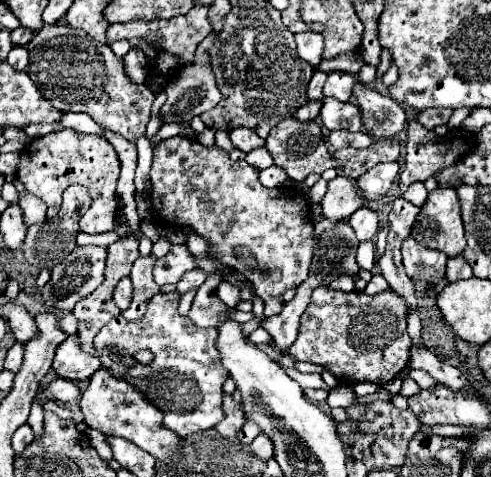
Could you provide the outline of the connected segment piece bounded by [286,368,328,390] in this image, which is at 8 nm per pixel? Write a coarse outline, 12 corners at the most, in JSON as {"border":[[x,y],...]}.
{"border":[[288,368],[288,372],[304,390],[326,388],[320,374],[302,374]]}

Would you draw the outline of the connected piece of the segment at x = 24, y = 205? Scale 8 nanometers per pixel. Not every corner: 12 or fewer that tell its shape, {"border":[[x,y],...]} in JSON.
{"border":[[34,194],[20,196],[24,224],[46,220],[46,206]]}

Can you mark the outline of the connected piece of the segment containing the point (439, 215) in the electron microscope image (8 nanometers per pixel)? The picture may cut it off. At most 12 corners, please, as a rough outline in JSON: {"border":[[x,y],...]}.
{"border":[[454,188],[424,202],[412,238],[446,256],[466,246]]}

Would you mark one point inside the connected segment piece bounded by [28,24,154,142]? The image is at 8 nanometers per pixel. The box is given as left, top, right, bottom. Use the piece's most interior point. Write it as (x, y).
(77, 74)

